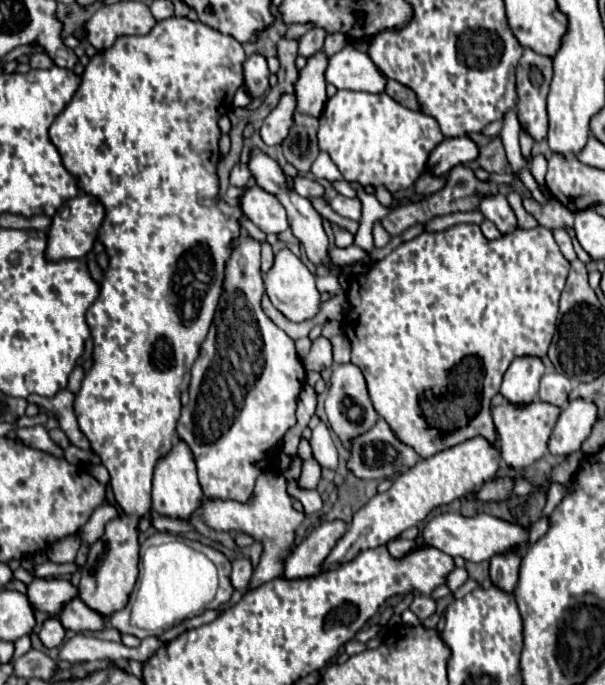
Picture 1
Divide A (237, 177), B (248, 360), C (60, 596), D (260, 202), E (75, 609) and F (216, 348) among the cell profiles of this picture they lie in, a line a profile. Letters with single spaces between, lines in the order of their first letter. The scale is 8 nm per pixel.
A
B F
C
D
E

